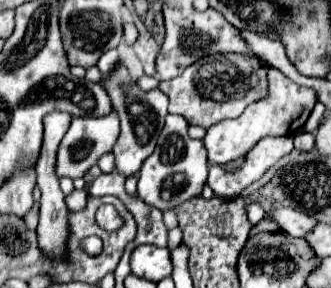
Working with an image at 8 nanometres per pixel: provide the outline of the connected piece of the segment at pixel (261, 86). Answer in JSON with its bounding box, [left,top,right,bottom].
[160,53,266,129]

